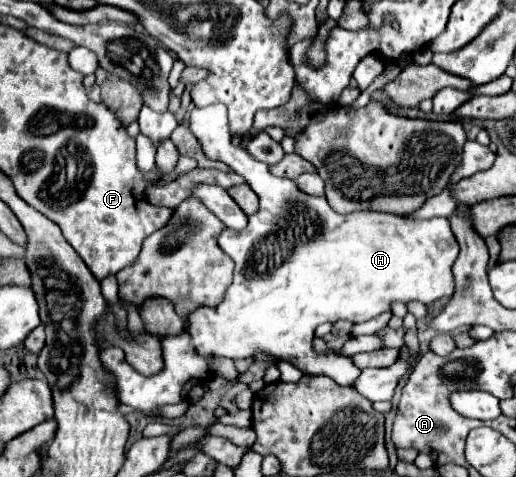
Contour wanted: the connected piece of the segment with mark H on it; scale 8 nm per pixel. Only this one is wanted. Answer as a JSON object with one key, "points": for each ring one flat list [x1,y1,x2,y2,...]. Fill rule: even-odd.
{"points":[[222,104,194,108,190,114,190,130,200,140,204,154,212,160,226,162,234,172,246,178,248,186,258,194,260,208,256,214,248,218,248,226,240,232,222,230,218,236,218,246,224,254,228,254,234,264,234,282,226,290,224,300,218,306,200,306,188,316,186,328,176,336,160,336,162,352,164,352,164,368,154,376,142,376,130,368,124,360,122,348,104,348,100,350,102,366,114,376,116,398,120,404,132,406,142,414,152,414,160,418,160,408,166,404,180,404,188,398,188,392,210,378,212,358,230,358,230,360,246,360,256,354,266,354,276,360,290,362,302,374,308,376,330,376,342,386,352,386,358,378,358,368,350,357,337,353,320,354,312,346,314,330,322,322,350,320,350,322,366,322,386,310,390,310,390,302,400,300,420,300,422,304,430,304,434,300,450,298,454,288,452,284,452,264,458,256,458,242,450,230,450,222,446,218,432,220,408,220,396,214,384,212,350,212,338,214,330,208,324,196,308,196,296,188,296,184,288,178,278,178,270,174,268,164,256,160,246,148,232,146,228,116],[276,254,282,258,280,266,276,266]]}

